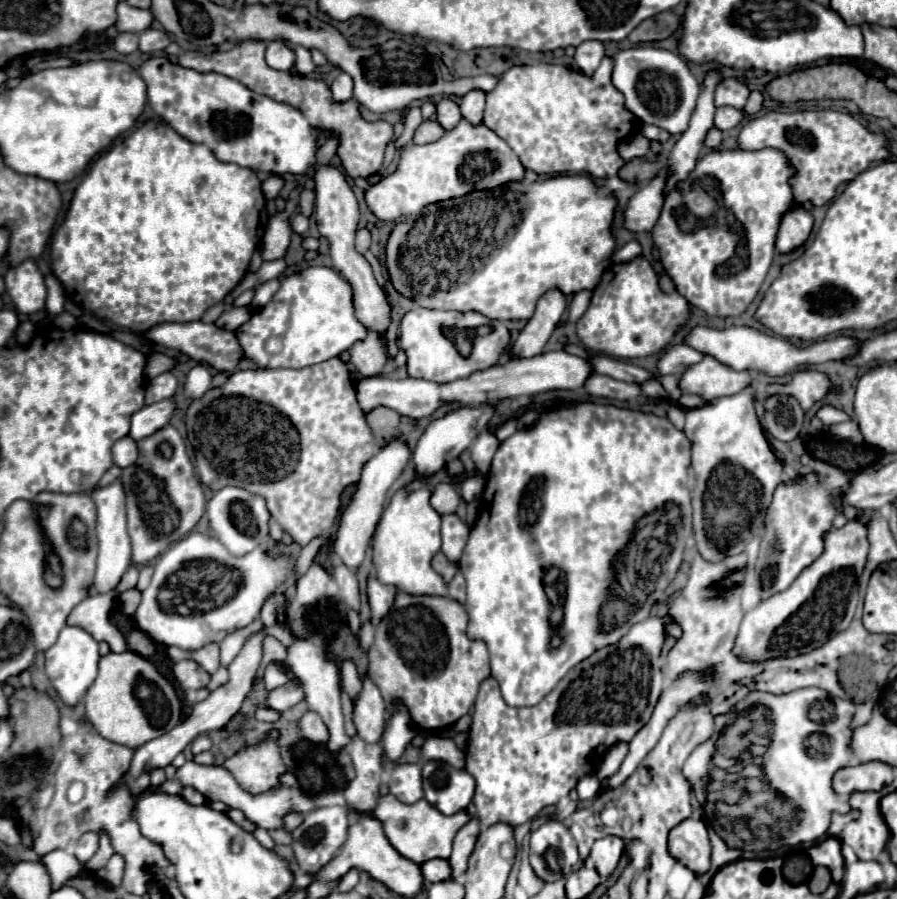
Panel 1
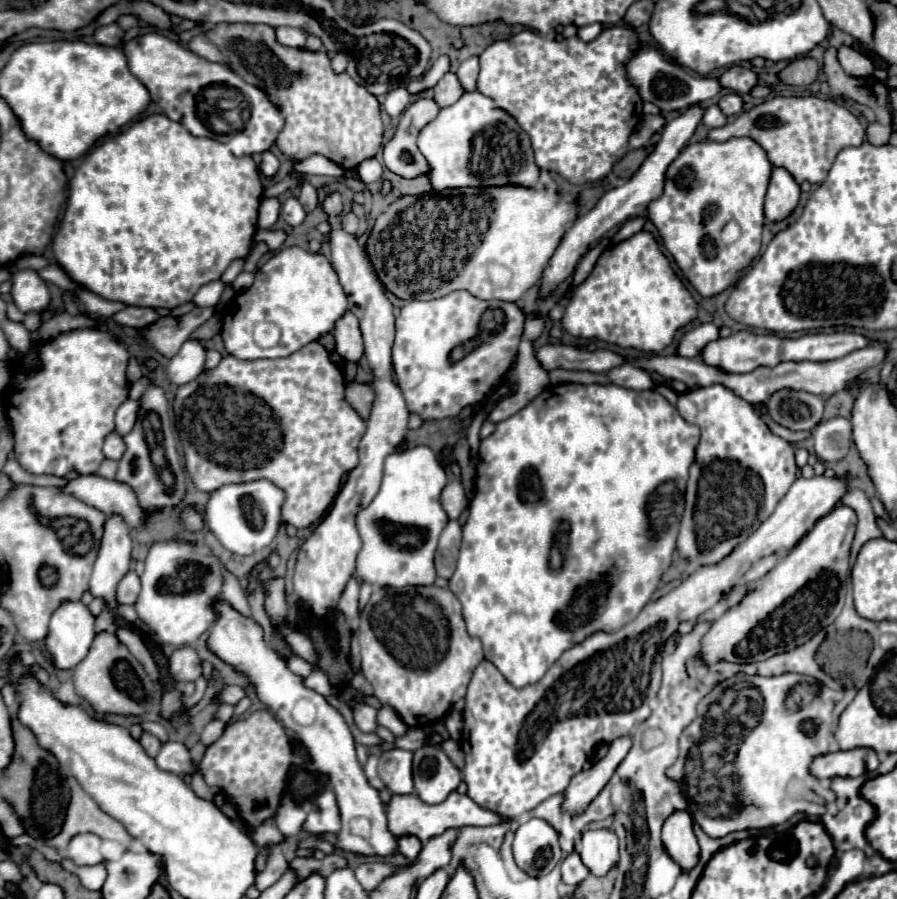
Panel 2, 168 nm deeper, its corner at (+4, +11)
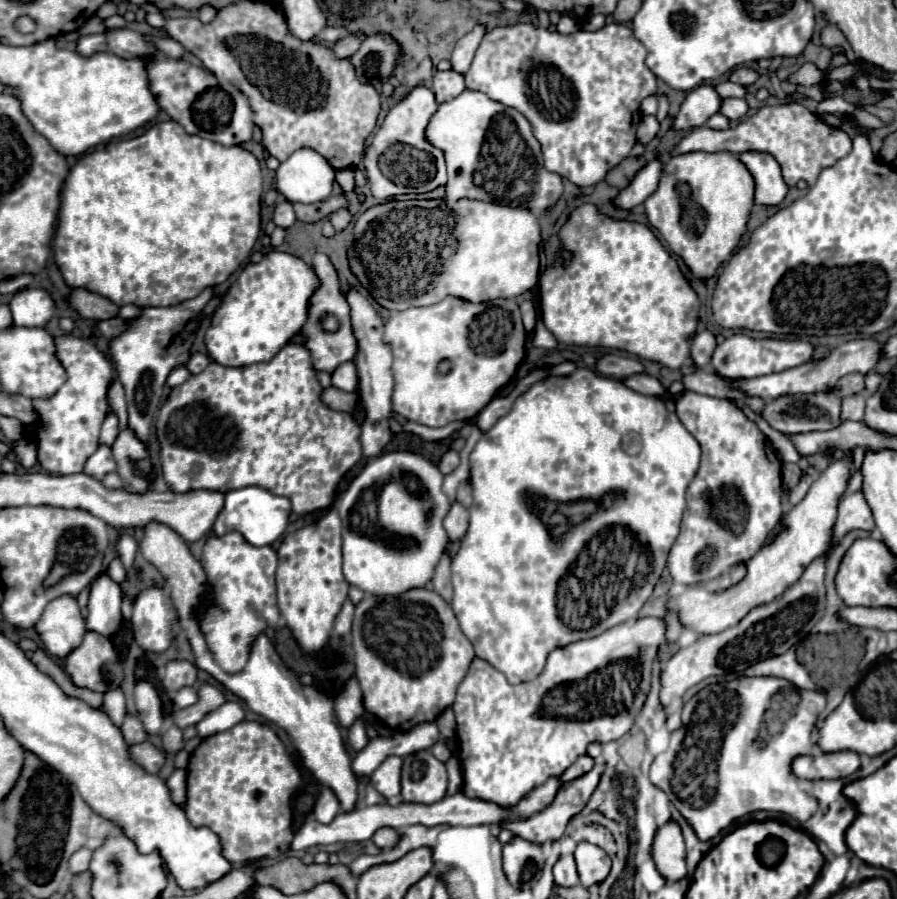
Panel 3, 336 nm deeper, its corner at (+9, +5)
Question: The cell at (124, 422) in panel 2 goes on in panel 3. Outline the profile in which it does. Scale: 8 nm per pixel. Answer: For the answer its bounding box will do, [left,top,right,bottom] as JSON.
[100,413,118,445]

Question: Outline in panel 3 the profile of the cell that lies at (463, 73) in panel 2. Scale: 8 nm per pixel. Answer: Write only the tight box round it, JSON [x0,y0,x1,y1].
[452,25,486,73]

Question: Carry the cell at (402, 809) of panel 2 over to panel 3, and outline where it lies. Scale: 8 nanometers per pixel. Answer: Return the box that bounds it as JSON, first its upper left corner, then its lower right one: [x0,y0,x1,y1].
[506,763,602,845]

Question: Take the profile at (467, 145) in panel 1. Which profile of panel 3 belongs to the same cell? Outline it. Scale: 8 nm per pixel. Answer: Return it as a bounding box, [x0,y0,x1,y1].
[426,89,564,213]

